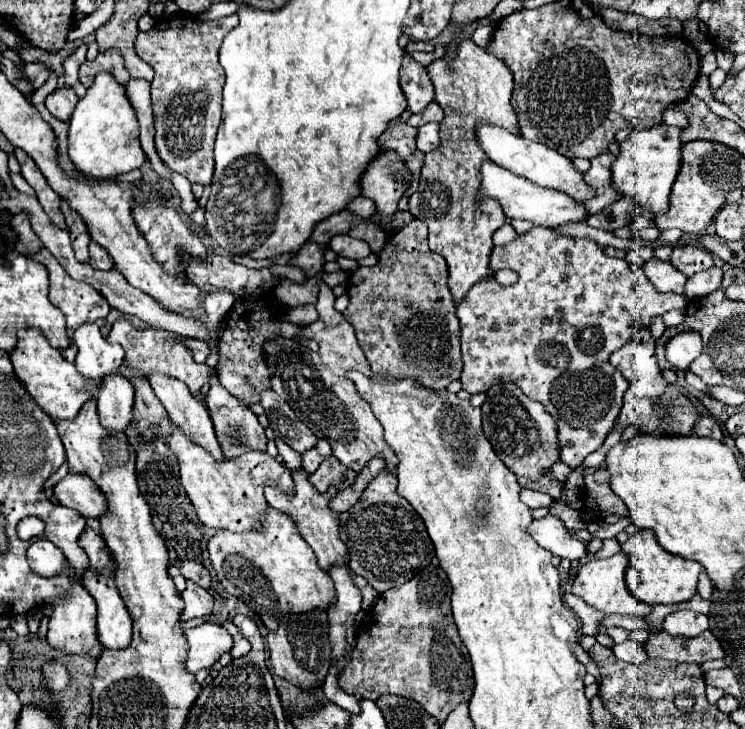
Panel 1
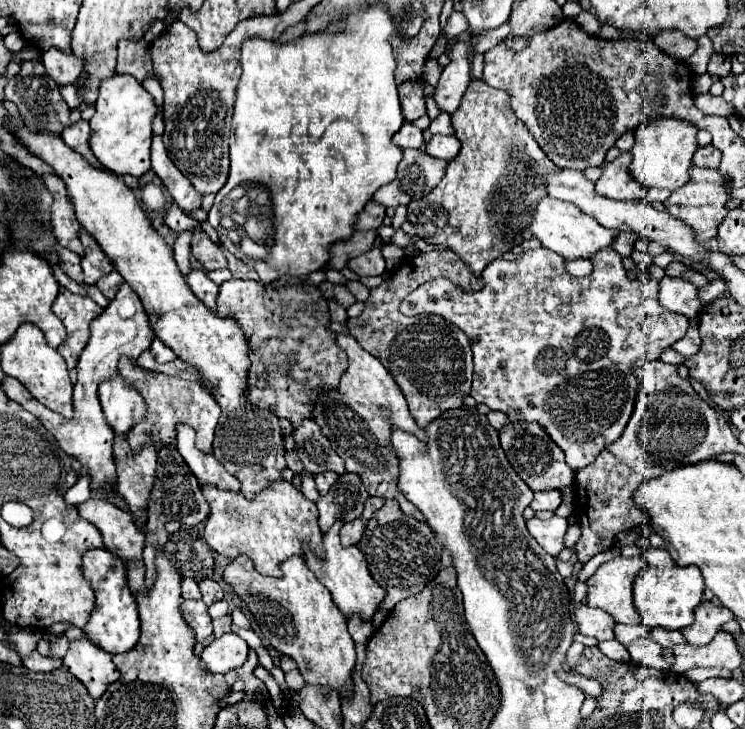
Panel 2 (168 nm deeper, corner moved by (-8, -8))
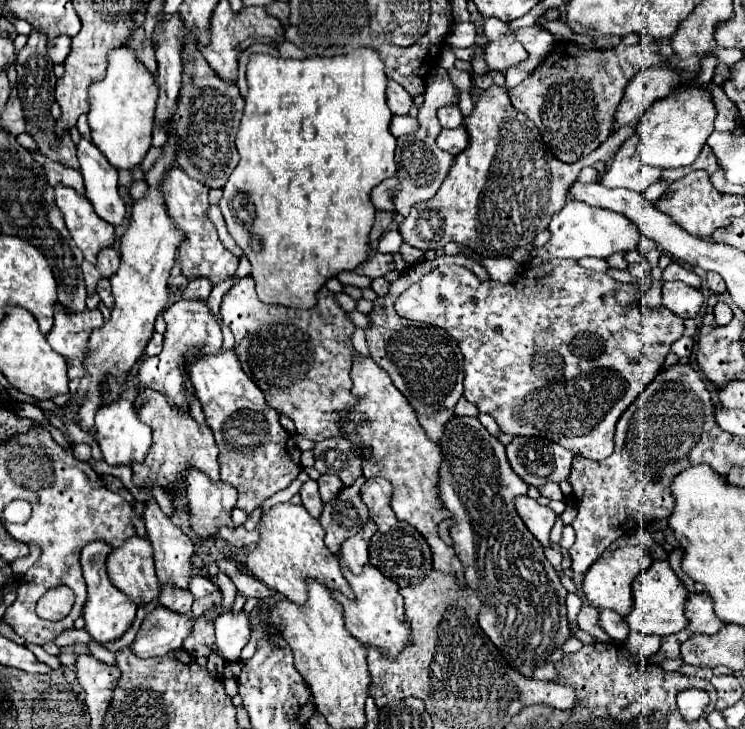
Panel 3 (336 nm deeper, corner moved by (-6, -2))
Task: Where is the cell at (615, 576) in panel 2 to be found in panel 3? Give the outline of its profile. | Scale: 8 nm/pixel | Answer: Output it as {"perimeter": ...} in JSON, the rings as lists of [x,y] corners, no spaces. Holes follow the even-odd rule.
{"perimeter":[[[623,546],[615,552],[603,552],[603,556],[599,556],[599,560],[595,560],[595,564],[591,564],[589,572],[583,578],[583,590],[585,590],[587,600],[597,608],[615,610],[621,616],[627,616],[633,608],[631,584],[651,562],[653,562],[653,558],[651,558],[649,550],[643,546]]]}

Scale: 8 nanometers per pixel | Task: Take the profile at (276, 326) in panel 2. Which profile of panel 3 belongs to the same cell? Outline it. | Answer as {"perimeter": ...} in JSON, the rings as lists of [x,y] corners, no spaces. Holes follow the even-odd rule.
{"perimeter":[[[251,276],[229,288],[221,302],[221,320],[235,336],[235,350],[243,370],[261,388],[265,400],[277,412],[295,422],[295,430],[317,442],[339,434],[339,414],[357,400],[351,396],[349,370],[355,348],[351,334],[355,326],[337,306],[335,294],[327,288],[317,292],[317,304],[307,310],[291,310],[277,304],[263,304]]]}

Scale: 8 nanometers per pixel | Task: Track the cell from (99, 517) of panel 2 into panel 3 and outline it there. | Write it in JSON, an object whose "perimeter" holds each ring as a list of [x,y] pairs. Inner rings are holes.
{"perimeter":[[[129,536],[123,546],[115,548],[107,558],[111,582],[123,590],[135,604],[147,604],[159,596],[159,580],[155,576],[151,542],[141,536]]]}

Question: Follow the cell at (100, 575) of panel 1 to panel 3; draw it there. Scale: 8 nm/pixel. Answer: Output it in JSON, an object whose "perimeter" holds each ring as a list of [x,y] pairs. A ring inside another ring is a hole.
{"perimeter":[[[91,542],[81,550],[81,568],[83,568],[83,578],[87,582],[87,602],[83,608],[83,620],[85,620],[85,630],[97,644],[107,644],[121,638],[131,628],[137,612],[135,602],[131,602],[127,594],[115,588],[107,576],[105,560],[111,550],[113,548],[105,542]]]}

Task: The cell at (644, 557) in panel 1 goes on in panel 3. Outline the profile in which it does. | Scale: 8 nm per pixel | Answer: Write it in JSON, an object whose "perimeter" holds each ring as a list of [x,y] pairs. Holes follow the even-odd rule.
{"perimeter":[[[653,560],[653,564],[635,578],[633,582],[633,612],[625,618],[631,630],[637,630],[641,634],[657,634],[657,636],[669,636],[675,632],[681,632],[687,626],[685,616],[685,602],[689,596],[687,586],[679,576],[673,572],[667,560]]]}

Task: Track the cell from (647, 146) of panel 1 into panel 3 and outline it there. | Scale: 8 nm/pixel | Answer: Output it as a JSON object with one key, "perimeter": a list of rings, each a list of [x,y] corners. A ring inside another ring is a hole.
{"perimeter":[[[683,88],[675,94],[669,94],[653,102],[645,110],[637,126],[639,152],[641,152],[643,162],[655,168],[663,168],[663,170],[689,166],[691,162],[695,162],[703,144],[713,132],[715,114],[717,114],[715,106],[709,94],[705,92],[705,88]]]}

